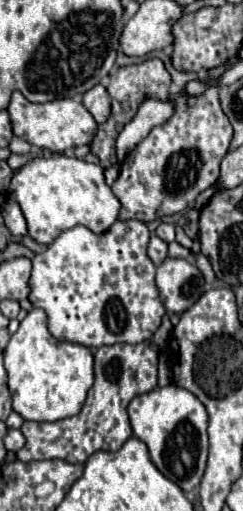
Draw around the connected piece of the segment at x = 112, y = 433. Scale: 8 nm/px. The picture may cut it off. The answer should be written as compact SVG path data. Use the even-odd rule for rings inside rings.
M145 341L139 345L115 343L95 349L95 383L87 393L87 401L81 411L73 417L59 419L53 423L35 423L25 421L21 433L27 443L17 451L17 459L63 459L67 463L85 463L95 451L115 451L125 439L133 435L127 405L143 393L149 393L157 387L157 361L159 349L155 343Z

